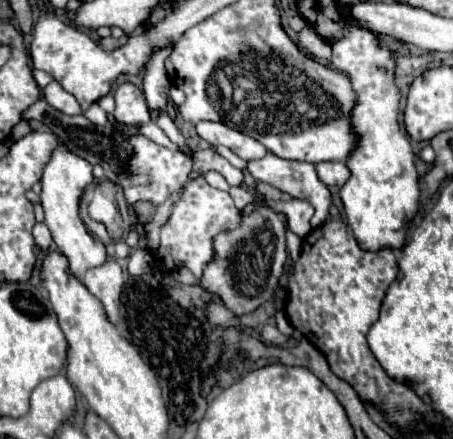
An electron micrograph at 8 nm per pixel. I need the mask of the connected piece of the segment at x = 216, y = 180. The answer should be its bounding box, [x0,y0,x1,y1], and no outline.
[205,172,229,190]

